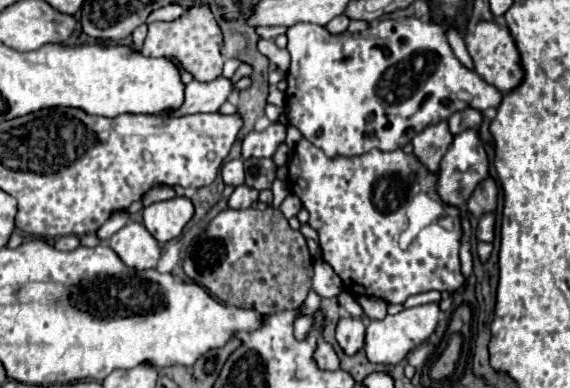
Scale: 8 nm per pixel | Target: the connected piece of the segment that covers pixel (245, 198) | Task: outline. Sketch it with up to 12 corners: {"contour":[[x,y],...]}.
{"contour":[[238,186],[230,198],[230,208],[250,208],[258,192]]}

